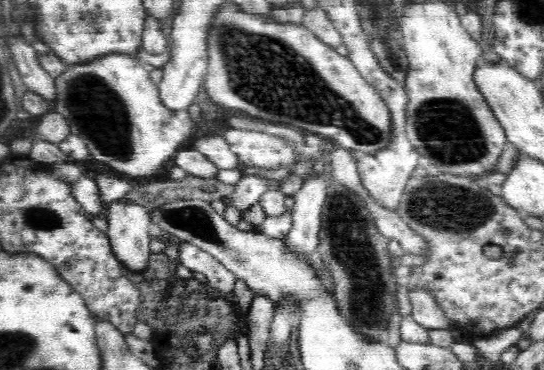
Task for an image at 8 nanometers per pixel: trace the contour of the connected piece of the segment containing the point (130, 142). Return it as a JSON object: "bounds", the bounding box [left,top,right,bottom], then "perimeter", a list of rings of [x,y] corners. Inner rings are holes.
{"bounds":[52,55,194,177],"perimeter":[[[104,55],[103,59],[95,58],[95,63],[80,63],[79,67],[68,67],[59,77],[55,78],[55,85],[57,91],[56,100],[53,103],[52,110],[60,113],[67,118],[71,133],[78,135],[87,146],[89,150],[89,157],[93,157],[95,161],[101,161],[101,163],[107,163],[111,169],[115,169],[117,173],[125,175],[125,177],[151,177],[151,175],[157,175],[161,169],[163,169],[163,163],[167,159],[173,157],[173,153],[177,152],[177,149],[181,147],[181,143],[189,137],[189,133],[193,131],[194,125],[191,120],[191,114],[187,110],[175,111],[166,107],[162,103],[158,86],[151,80],[149,72],[147,72],[142,65],[140,58],[131,59],[131,55]]]}

